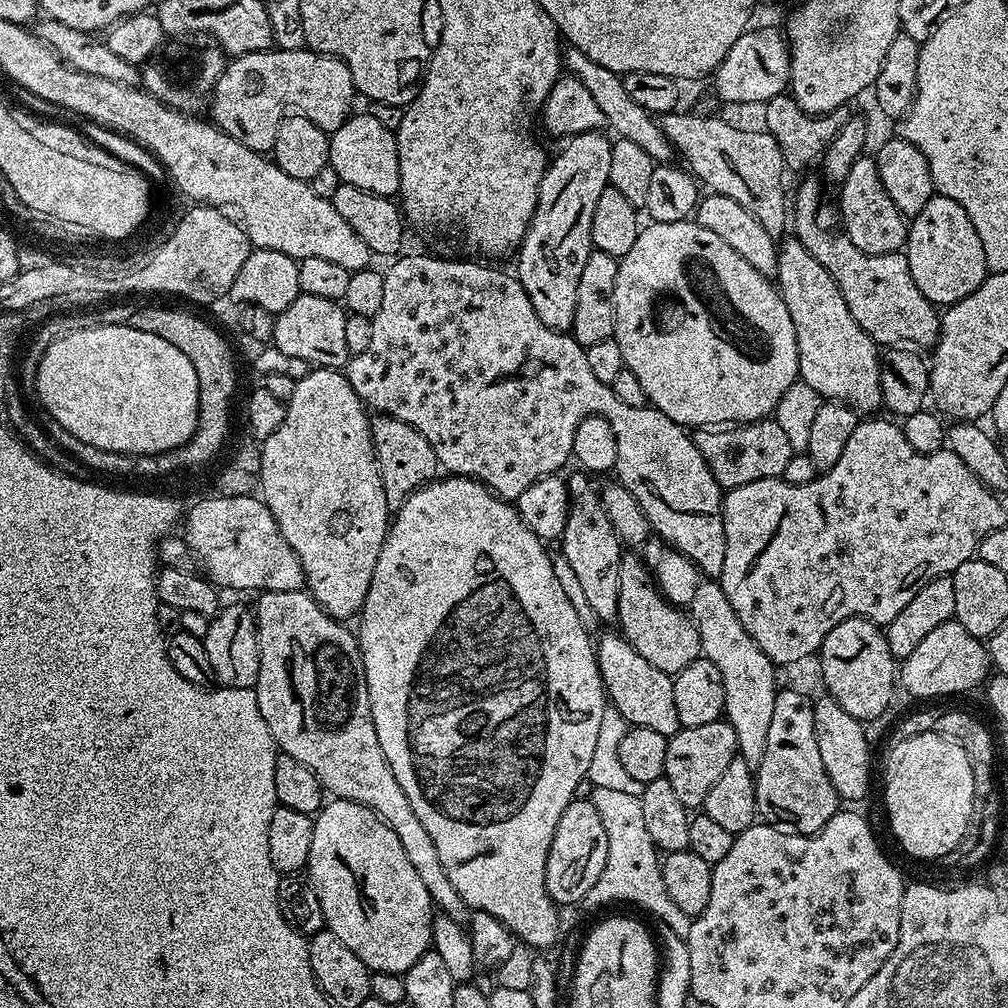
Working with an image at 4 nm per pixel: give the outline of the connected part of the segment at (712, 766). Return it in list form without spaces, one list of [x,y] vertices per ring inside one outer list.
[[[727,719],[706,722],[706,726],[681,728],[679,732],[668,737],[663,777],[669,780],[672,789],[678,794],[679,801],[684,803],[687,809],[696,810],[704,805],[706,794],[714,790],[718,778],[722,778],[726,766],[730,766],[737,754],[734,726],[730,726]]]

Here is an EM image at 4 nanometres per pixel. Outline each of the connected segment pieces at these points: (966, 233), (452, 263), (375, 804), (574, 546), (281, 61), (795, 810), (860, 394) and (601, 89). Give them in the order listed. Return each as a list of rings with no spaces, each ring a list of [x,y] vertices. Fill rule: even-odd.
[[[933,194],[922,211],[911,217],[906,255],[918,290],[934,306],[947,306],[966,298],[966,294],[974,294],[990,275],[986,250],[982,250],[982,238],[978,238],[970,214],[958,202],[939,194]]]
[[[403,256],[393,259],[389,263],[393,264],[384,272],[382,306],[378,309],[378,314],[370,318],[372,321],[370,346],[366,346],[362,354],[351,357],[346,365],[346,375],[350,386],[369,409],[376,408],[372,410],[386,416],[393,416],[414,426],[414,430],[418,430],[418,434],[422,434],[422,438],[430,442],[439,467],[443,471],[445,468],[445,473],[479,480],[481,484],[491,488],[501,500],[509,502],[516,501],[522,494],[522,490],[526,490],[526,486],[530,486],[533,480],[540,480],[543,476],[550,476],[561,471],[559,468],[564,464],[566,446],[571,446],[574,442],[574,430],[578,430],[583,417],[606,418],[610,426],[614,426],[614,434],[618,442],[618,458],[614,469],[615,475],[620,475],[618,484],[628,490],[637,500],[638,506],[644,512],[649,525],[654,529],[655,535],[696,562],[705,560],[712,566],[719,565],[720,561],[724,559],[722,488],[712,476],[711,468],[704,460],[697,441],[693,438],[691,440],[687,436],[689,433],[681,425],[675,424],[669,416],[662,414],[654,407],[626,406],[626,402],[622,402],[622,398],[614,394],[611,384],[598,382],[598,377],[590,370],[590,362],[586,362],[585,345],[579,344],[575,336],[568,332],[556,332],[550,326],[546,326],[546,322],[542,322],[542,318],[534,314],[534,306],[526,290],[522,290],[519,280],[511,271],[503,272],[500,268],[487,268],[486,265],[475,264],[472,260],[443,260],[440,256]]]
[[[261,592],[255,597],[254,615],[256,617],[256,637],[258,638],[258,646],[260,647],[260,665],[258,666],[258,678],[256,679],[255,693],[258,698],[258,710],[262,710],[262,718],[266,718],[266,726],[270,726],[270,734],[274,738],[277,749],[283,755],[294,758],[298,762],[302,762],[302,766],[306,766],[320,780],[320,786],[325,793],[331,794],[338,800],[352,800],[355,804],[366,806],[371,812],[375,812],[381,820],[385,820],[394,830],[394,834],[398,834],[398,842],[402,842],[402,850],[406,850],[406,858],[410,858],[410,862],[414,862],[414,870],[418,870],[418,878],[422,878],[422,882],[426,886],[426,890],[430,890],[430,898],[433,905],[443,915],[449,916],[451,920],[467,921],[470,916],[468,904],[462,898],[462,894],[458,894],[458,890],[454,890],[454,882],[450,882],[450,878],[446,878],[446,870],[442,866],[442,862],[438,858],[438,850],[434,846],[434,842],[430,838],[430,834],[426,830],[426,826],[422,826],[422,822],[418,818],[418,814],[414,814],[414,806],[410,806],[410,802],[406,798],[406,794],[402,790],[402,786],[398,786],[398,778],[394,778],[394,774],[390,770],[390,766],[386,762],[386,758],[382,754],[382,746],[378,746],[378,734],[374,730],[374,722],[370,715],[370,708],[364,708],[362,702],[356,702],[356,714],[360,718],[362,714],[362,722],[366,724],[364,730],[356,730],[356,726],[352,728],[342,728],[342,712],[348,710],[346,704],[340,698],[340,692],[344,690],[344,696],[350,698],[350,684],[360,684],[364,680],[364,676],[342,676],[342,666],[346,670],[350,670],[350,664],[364,664],[360,657],[360,641],[354,641],[354,646],[346,648],[346,646],[336,646],[338,654],[340,650],[344,650],[344,664],[342,662],[320,662],[324,666],[324,682],[320,680],[322,674],[316,674],[316,682],[318,686],[322,686],[322,690],[334,690],[336,692],[336,700],[332,694],[328,694],[330,704],[302,704],[304,708],[304,724],[306,730],[302,732],[302,726],[296,726],[298,722],[298,714],[300,714],[300,704],[296,700],[288,700],[292,698],[290,694],[290,678],[288,678],[288,664],[282,658],[282,650],[272,650],[272,628],[276,628],[282,618],[280,618],[280,608],[284,606],[284,598],[282,592]],[[328,730],[336,730],[336,740],[334,746],[330,742],[330,746],[324,748],[324,732]],[[370,776],[378,776],[382,778],[382,786],[368,786],[368,778]]]
[[[576,470],[572,477],[567,477],[568,517],[564,535],[558,541],[559,551],[568,559],[590,607],[600,622],[615,621],[620,615],[618,590],[622,586],[622,577],[618,575],[622,555],[622,541],[616,535],[614,526],[603,506],[601,493],[588,481],[583,471]]]
[[[303,46],[298,49],[245,52],[228,61],[212,86],[210,120],[227,136],[242,142],[242,146],[250,150],[271,153],[276,125],[280,123],[287,104],[292,107],[289,109],[313,120],[329,134],[345,124],[353,111],[352,96],[357,95],[356,87],[352,84],[348,68],[336,56],[313,52]]]
[[[781,687],[777,691],[770,734],[766,734],[766,754],[762,754],[762,762],[754,770],[759,815],[791,826],[804,836],[820,832],[842,804],[826,774],[826,766],[822,766],[822,754],[818,754],[813,705],[807,694],[796,688]]]
[[[795,238],[781,239],[774,280],[794,318],[798,338],[799,379],[828,402],[847,404],[857,414],[872,414],[883,405],[878,345],[854,322],[834,278]]]
[[[571,46],[563,49],[562,64],[571,75],[580,79],[582,86],[586,86],[586,90],[590,90],[594,102],[598,102],[598,110],[602,110],[605,125],[609,129],[612,127],[619,139],[629,140],[642,146],[642,150],[646,150],[654,162],[668,162],[673,159],[674,149],[664,136],[657,117],[651,112],[642,110],[642,106],[638,106],[638,102],[634,102],[634,98],[626,94],[626,86],[617,73],[606,70],[606,66],[598,66],[594,58],[586,58],[582,50]]]

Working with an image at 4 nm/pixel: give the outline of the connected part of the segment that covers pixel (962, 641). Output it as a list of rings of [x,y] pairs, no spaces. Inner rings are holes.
[[[955,619],[947,620],[942,626],[930,630],[922,642],[918,642],[914,654],[903,657],[898,676],[912,696],[952,696],[955,692],[968,692],[989,679],[989,649],[985,641],[971,636]]]

